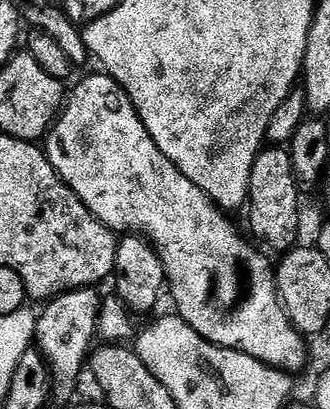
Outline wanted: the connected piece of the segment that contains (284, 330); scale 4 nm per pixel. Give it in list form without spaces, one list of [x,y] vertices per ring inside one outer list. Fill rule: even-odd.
[[[97,74],[98,76],[86,76],[73,89],[69,89],[68,95],[62,105],[62,111],[58,114],[58,119],[54,122],[54,127],[46,133],[44,137],[44,151],[46,157],[52,162],[52,166],[60,174],[60,178],[70,189],[81,198],[84,206],[88,206],[88,210],[94,215],[101,224],[107,224],[109,228],[113,228],[118,234],[141,234],[154,245],[154,249],[158,251],[158,257],[162,259],[162,265],[166,271],[166,283],[168,285],[168,296],[174,299],[176,307],[176,315],[184,322],[188,322],[188,326],[192,326],[192,330],[196,330],[196,334],[200,334],[208,342],[212,342],[221,348],[228,350],[236,350],[248,354],[252,358],[256,358],[260,362],[270,365],[272,368],[281,368],[282,371],[291,374],[297,374],[306,364],[306,344],[307,337],[296,330],[296,326],[292,326],[292,322],[288,318],[288,314],[282,308],[282,302],[278,299],[278,285],[274,282],[275,269],[269,264],[240,233],[234,229],[234,224],[227,213],[219,210],[214,201],[209,200],[204,194],[204,190],[200,190],[200,186],[196,186],[196,182],[192,182],[179,168],[170,161],[160,150],[160,146],[156,146],[156,142],[152,142],[152,134],[148,134],[148,130],[144,126],[144,122],[138,117],[138,111],[132,106],[132,102],[128,98],[126,91],[111,78],[105,74]]]

